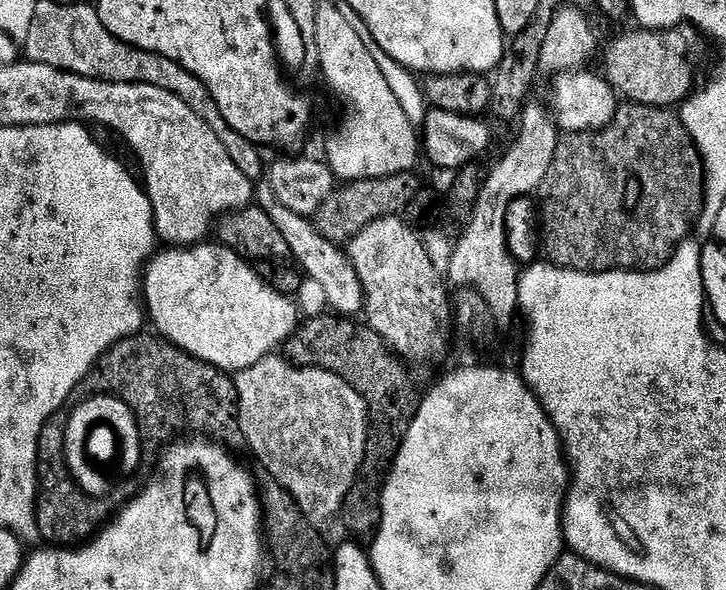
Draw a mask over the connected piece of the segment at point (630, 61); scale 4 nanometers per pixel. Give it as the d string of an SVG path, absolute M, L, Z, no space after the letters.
M691 26L635 31L618 37L608 49L603 49L604 79L625 101L633 104L667 109L683 104L698 84L696 59L705 43L701 33Z

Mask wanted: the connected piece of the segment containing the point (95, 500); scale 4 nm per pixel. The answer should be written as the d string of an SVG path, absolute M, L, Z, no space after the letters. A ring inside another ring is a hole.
M59 415L52 416L42 426L36 451L36 525L41 537L52 546L76 546L87 541L114 512L107 499L85 495L72 480L65 464L64 429L65 421Z

